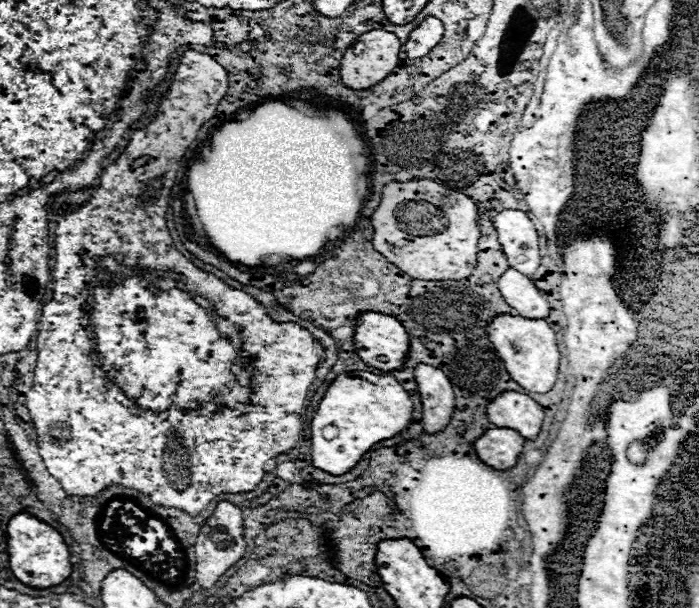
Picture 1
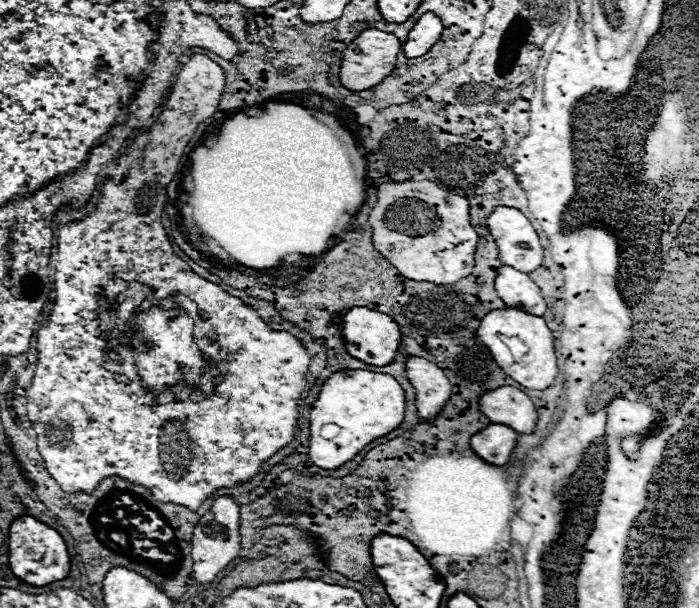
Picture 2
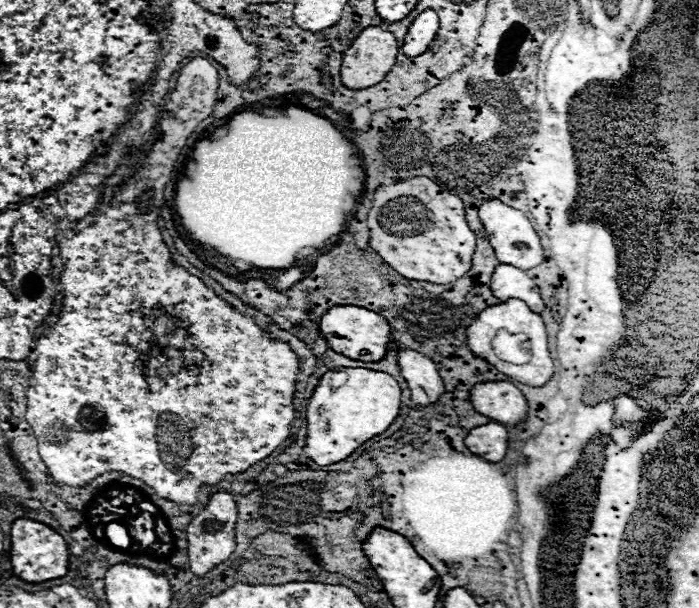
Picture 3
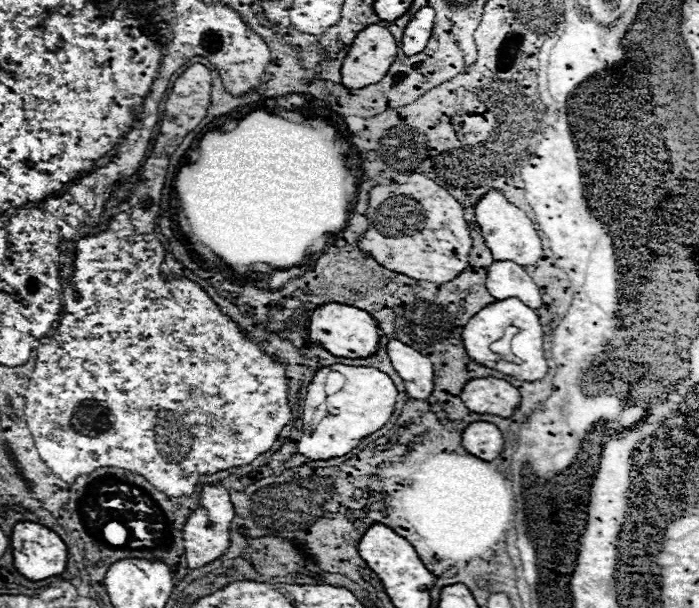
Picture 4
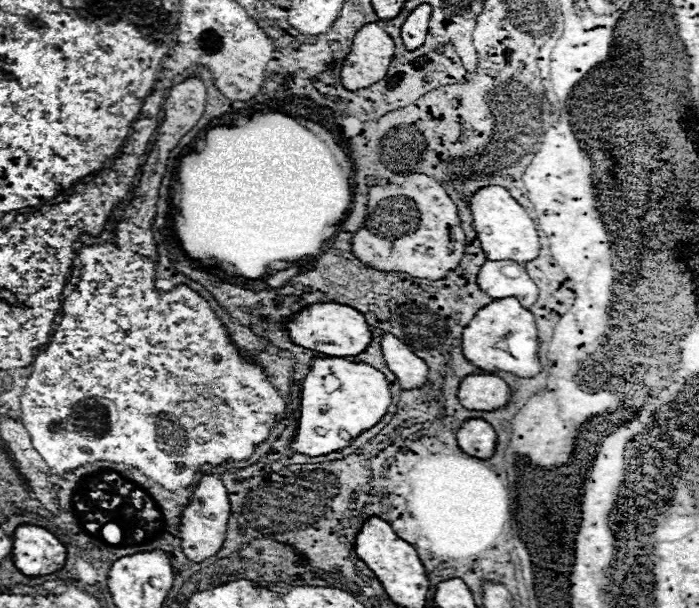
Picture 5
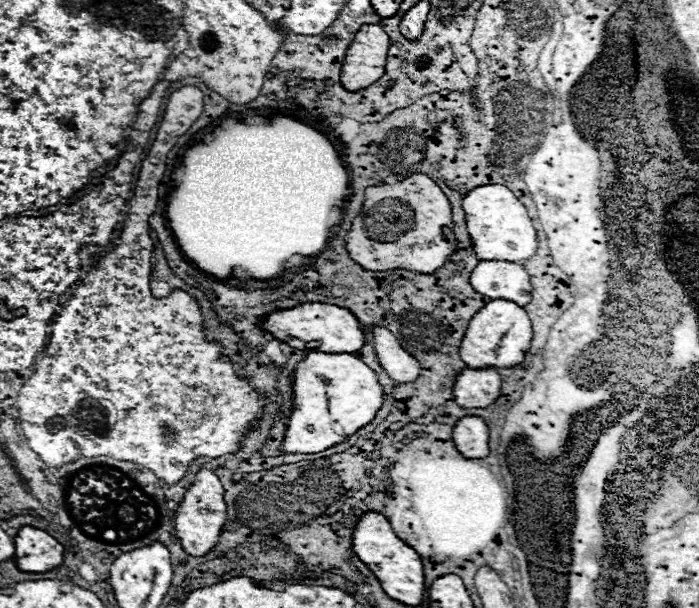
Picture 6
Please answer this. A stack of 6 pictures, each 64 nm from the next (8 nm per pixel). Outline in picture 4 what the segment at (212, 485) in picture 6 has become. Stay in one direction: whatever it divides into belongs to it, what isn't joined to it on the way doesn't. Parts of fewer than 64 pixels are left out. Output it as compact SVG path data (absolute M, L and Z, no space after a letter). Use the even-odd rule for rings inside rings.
M204 484L200 492L200 506L190 512L184 528L184 554L190 568L200 568L218 556L222 556L230 546L230 522L234 518L234 506L230 502L230 492L224 484Z

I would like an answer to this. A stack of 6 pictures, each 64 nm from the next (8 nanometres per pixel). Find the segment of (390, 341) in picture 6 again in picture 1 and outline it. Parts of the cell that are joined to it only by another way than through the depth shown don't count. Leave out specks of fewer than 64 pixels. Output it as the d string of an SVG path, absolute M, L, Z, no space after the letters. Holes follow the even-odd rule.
M428 364L414 368L414 380L418 384L422 402L422 424L426 432L442 430L454 412L454 392L448 376Z

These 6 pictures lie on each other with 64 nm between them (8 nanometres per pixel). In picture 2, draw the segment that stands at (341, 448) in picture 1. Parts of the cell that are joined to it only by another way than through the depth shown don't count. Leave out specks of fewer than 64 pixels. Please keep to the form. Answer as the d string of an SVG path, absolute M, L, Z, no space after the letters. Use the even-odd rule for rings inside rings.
M342 370L334 372L324 384L310 408L310 440L308 456L312 464L328 470L338 468L352 460L366 444L386 436L404 418L404 390L390 374L378 374L370 370ZM324 424L336 424L338 434L334 438L324 438Z

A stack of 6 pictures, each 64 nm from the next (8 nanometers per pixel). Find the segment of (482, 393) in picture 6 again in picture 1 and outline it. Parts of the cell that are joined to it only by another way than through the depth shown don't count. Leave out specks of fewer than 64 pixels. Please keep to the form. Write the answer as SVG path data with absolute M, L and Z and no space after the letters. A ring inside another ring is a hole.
M506 390L492 398L486 406L488 420L494 426L508 426L524 438L536 438L542 426L542 406L528 394Z

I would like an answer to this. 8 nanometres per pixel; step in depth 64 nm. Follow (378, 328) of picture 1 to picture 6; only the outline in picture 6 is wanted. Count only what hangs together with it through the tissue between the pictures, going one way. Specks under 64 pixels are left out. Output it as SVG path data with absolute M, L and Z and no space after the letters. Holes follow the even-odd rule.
M304 302L300 306L288 308L288 310L274 310L264 316L264 322L260 324L260 330L264 334L272 334L276 340L290 344L292 348L304 350L304 352L356 352L364 344L364 334L360 330L358 320L352 316L350 310L332 306L332 304L320 304L320 302Z

